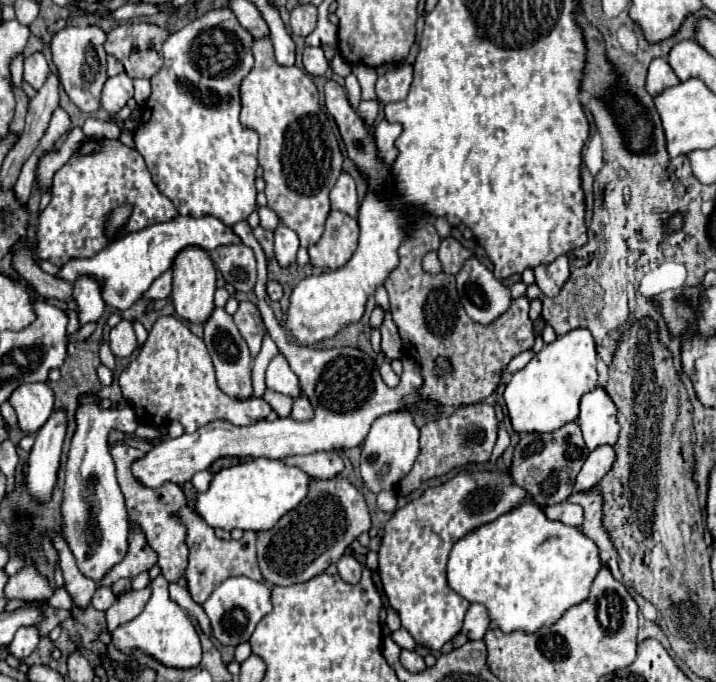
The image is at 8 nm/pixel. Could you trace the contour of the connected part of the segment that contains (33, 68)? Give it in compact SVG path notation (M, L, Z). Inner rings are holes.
M34 52L34 54L24 58L24 80L34 90L40 90L40 86L48 78L48 74L50 74L50 68L48 68L48 62L46 62L42 52Z

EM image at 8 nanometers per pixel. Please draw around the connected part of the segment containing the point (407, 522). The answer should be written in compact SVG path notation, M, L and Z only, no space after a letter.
M460 472L446 484L428 488L418 500L412 500L404 508L396 510L396 514L388 520L384 528L384 536L382 536L382 546L378 550L378 556L380 556L378 572L382 578L382 588L388 598L388 604L400 614L402 628L406 628L420 646L426 646L430 650L440 650L448 640L452 640L462 630L462 620L470 606L470 602L462 598L460 594L456 594L446 582L446 564L448 564L452 546L474 528L510 512L524 498L526 498L526 490L512 484L512 478L508 476L508 472L502 472L502 474L500 472L478 472L478 474Z

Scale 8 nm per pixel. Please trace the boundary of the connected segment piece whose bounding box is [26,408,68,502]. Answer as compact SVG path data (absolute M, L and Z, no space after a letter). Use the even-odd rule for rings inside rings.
M54 408L46 424L38 430L36 442L28 462L28 490L40 502L48 502L56 484L56 470L60 466L60 450L66 436L66 408Z

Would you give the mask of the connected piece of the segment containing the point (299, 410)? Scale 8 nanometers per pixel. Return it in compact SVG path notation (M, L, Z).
M306 396L294 400L294 406L292 406L292 414L290 414L294 420L312 420L312 404L308 402Z

